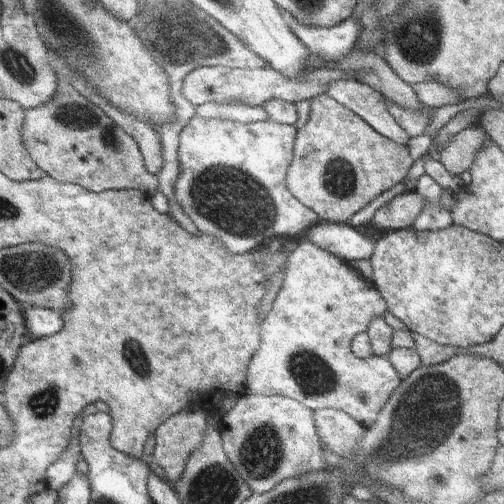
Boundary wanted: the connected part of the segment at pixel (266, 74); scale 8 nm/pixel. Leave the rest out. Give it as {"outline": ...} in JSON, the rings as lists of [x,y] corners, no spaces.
{"outline":[[[196,67],[182,78],[182,94],[195,107],[204,103],[229,103],[244,101],[252,106],[263,106],[270,99],[282,99],[289,103],[328,94],[330,85],[341,80],[354,79],[352,71],[340,69],[312,69],[298,79],[282,76],[272,67],[241,69],[230,67]]]}

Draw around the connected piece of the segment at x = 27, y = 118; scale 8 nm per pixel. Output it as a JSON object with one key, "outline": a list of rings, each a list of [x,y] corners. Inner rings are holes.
{"outline":[[[66,77],[60,78],[57,95],[46,104],[35,109],[24,109],[21,135],[24,146],[32,160],[48,175],[58,182],[74,182],[86,190],[120,190],[138,188],[148,196],[158,191],[157,176],[150,174],[138,148],[137,142],[124,129],[117,125],[99,106],[82,96]]]}

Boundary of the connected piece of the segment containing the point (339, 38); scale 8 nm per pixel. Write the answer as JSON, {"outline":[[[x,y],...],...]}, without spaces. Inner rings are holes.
{"outline":[[[284,9],[280,14],[292,29],[292,32],[305,44],[310,54],[325,63],[337,63],[348,60],[349,53],[353,51],[360,34],[355,13],[350,19],[330,28],[305,27]]]}

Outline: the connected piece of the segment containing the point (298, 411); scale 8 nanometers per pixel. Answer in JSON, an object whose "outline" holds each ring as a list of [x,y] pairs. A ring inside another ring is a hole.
{"outline":[[[241,393],[235,405],[221,416],[218,431],[223,438],[224,452],[237,470],[239,483],[242,486],[248,485],[253,494],[264,494],[271,491],[276,484],[281,483],[281,480],[325,470],[328,467],[317,435],[314,412],[300,402],[282,398],[280,395],[264,396]]]}

